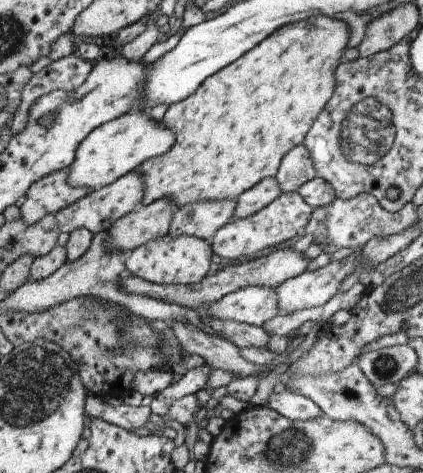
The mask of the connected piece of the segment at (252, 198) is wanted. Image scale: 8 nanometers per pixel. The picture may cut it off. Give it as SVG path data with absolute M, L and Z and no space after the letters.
M276 177L263 179L237 199L237 207L235 207L235 213L231 217L232 221L245 219L249 215L258 213L261 209L267 207L271 201L275 201L280 194Z

